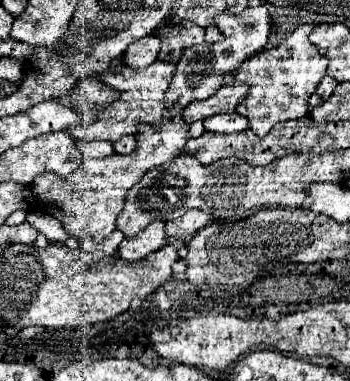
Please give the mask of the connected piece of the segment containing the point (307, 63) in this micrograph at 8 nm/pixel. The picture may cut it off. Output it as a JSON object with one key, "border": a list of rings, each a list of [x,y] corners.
{"border":[[[302,24],[280,46],[258,52],[236,70],[234,78],[250,86],[246,100],[238,104],[236,112],[250,120],[250,130],[254,130],[258,136],[266,136],[274,124],[302,118],[310,110],[306,100],[316,90],[328,66],[328,60],[324,60],[320,52],[316,52],[316,46],[310,44],[310,32],[312,24]]]}

